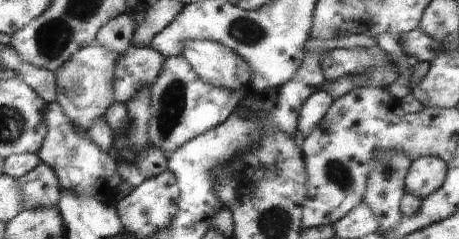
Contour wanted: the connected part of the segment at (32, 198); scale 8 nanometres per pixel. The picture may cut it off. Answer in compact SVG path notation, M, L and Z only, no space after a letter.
M38 163L29 173L17 179L20 187L20 207L22 211L32 211L38 207L57 205L61 200L60 179L52 167Z

